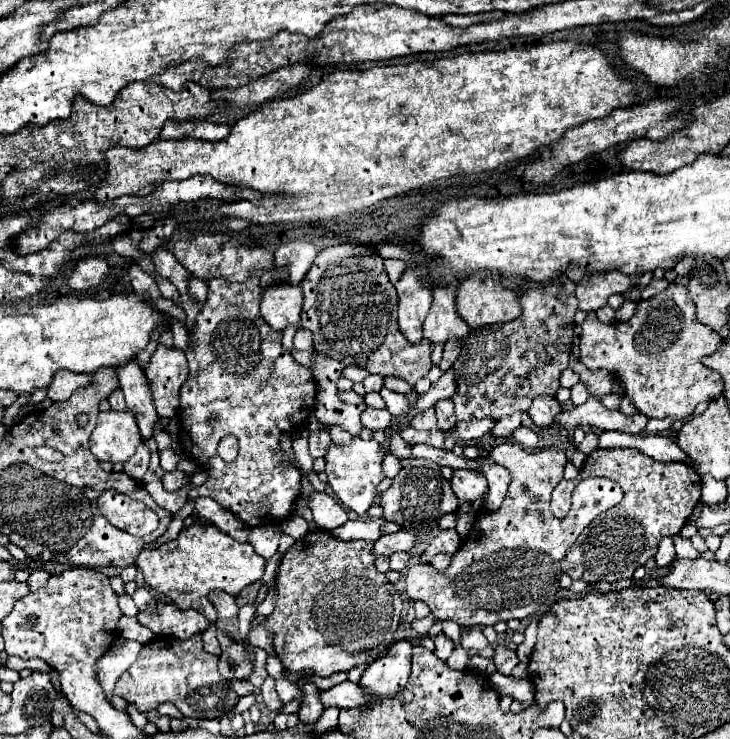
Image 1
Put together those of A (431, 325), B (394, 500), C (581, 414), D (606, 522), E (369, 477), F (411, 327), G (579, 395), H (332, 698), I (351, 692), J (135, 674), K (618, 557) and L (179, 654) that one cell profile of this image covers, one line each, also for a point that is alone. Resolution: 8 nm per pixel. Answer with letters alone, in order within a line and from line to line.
A
B
C
D K
E
F
G
H I
J L

